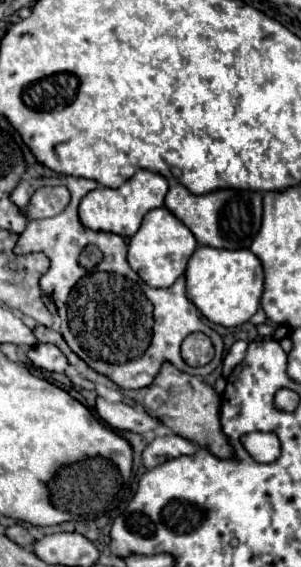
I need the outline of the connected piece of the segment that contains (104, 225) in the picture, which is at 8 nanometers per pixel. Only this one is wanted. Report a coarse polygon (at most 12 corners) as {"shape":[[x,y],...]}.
{"shape":[[141,169],[117,189],[89,191],[81,223],[121,237],[163,207],[167,179]]}

